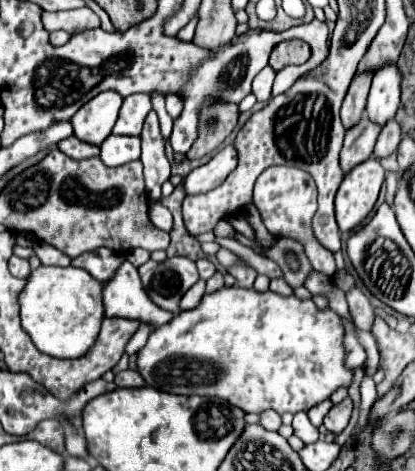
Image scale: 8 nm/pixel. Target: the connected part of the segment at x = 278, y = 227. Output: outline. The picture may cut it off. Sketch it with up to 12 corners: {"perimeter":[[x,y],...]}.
{"perimeter":[[271,166],[253,204],[273,236],[297,240],[313,270],[335,274],[313,234],[317,186],[307,172]]}

